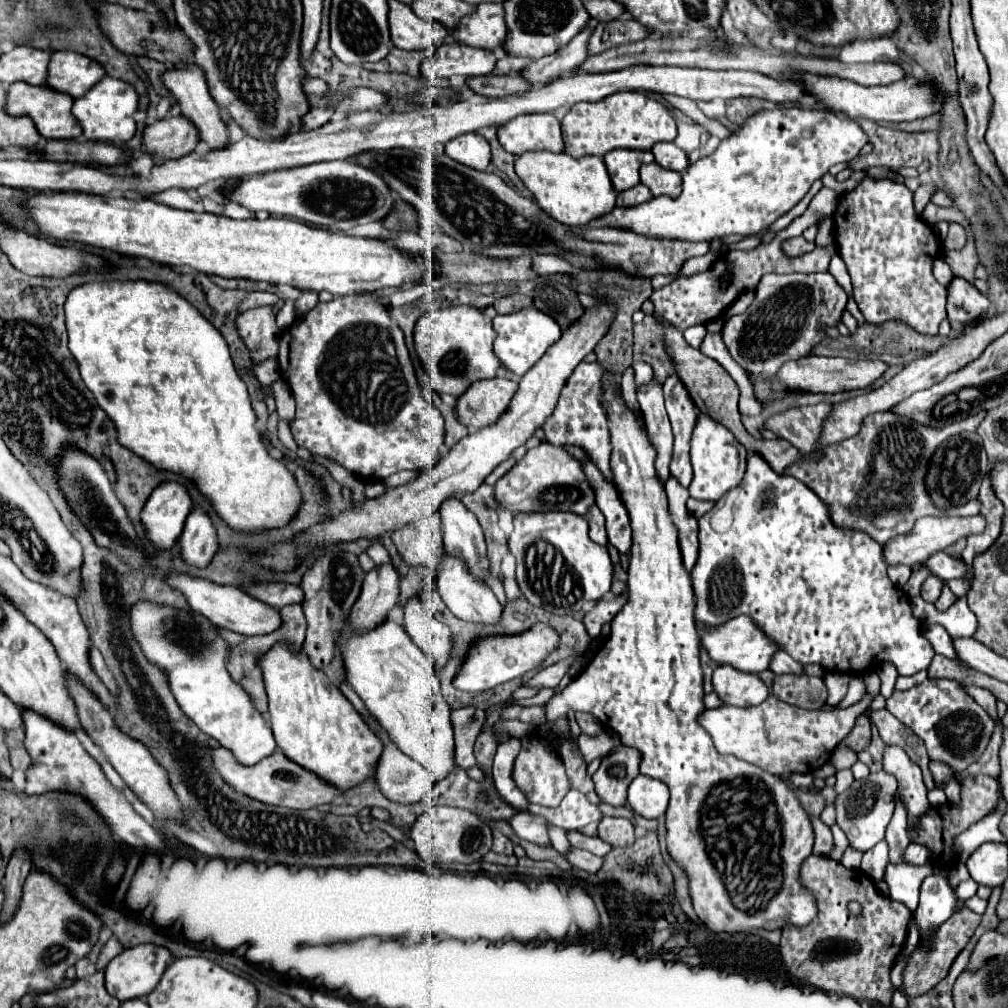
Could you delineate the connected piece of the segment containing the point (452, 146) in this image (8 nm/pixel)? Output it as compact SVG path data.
M465 133L451 139L449 143L445 143L445 153L451 159L477 171L485 171L487 165L491 163L489 143L479 133Z

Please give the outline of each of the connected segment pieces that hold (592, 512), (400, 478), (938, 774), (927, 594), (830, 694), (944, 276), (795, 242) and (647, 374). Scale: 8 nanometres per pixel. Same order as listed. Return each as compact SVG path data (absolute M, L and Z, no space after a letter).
M591 505L591 509L587 511L585 515L587 523L589 523L589 533L591 533L591 539L599 545L607 545L607 533L605 533L605 517L603 513L599 511L597 505Z
M399 471L399 473L395 473L395 475L391 475L391 477L387 477L385 479L385 483L387 485L391 485L391 487L397 487L397 485L405 485L407 481L411 481L415 475L419 475L421 471Z
M931 761L931 763L929 763L929 769L931 769L931 775L933 775L935 783L939 783L939 785L947 783L949 779L953 779L953 769L951 769L951 765L947 765L947 763L943 763L943 761Z
M929 577L923 585L921 585L921 597L927 601L927 603L935 603L941 595L941 585L943 581L939 577Z
M829 671L823 677L825 687L827 687L827 705L835 707L841 703L841 699L847 695L847 685L849 685L849 675L847 673L835 673Z
M937 259L937 261L933 263L933 275L935 275L935 279L937 279L941 285L947 285L947 283L953 279L951 267L949 267L943 259Z
M795 237L795 239L791 239L791 241L787 241L787 243L783 245L783 251L789 253L789 255L807 253L807 251L811 251L811 249L815 249L815 241L807 241L805 237Z
M639 361L639 363L633 363L633 369L635 369L635 385L643 385L647 381L651 381L653 377L653 367L645 361Z

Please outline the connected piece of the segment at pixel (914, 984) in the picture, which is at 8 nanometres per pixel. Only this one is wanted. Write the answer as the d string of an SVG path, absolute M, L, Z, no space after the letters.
M963 909L963 911L955 913L943 925L939 925L939 929L935 929L935 941L931 941L933 949L923 951L923 947L917 945L917 949L911 953L911 957L907 961L907 967L903 969L903 991L909 997L917 997L917 995L929 993L939 981L943 981L943 977L947 977L955 957L965 949L967 941L971 939L971 935L975 933L977 927L979 927L979 915L969 911L969 909Z

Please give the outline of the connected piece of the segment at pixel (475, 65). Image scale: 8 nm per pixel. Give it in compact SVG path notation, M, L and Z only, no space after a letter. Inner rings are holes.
M443 43L435 49L431 57L423 61L423 77L439 79L439 77L473 77L473 75L489 75L495 67L497 59L489 49L467 47L463 43Z

